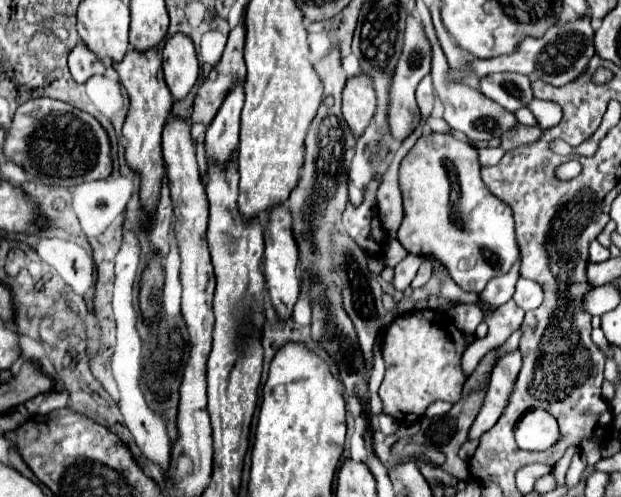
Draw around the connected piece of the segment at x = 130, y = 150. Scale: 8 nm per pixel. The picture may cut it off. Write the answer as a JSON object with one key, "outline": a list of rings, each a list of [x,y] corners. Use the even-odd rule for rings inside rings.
{"outline":[[[156,48],[144,52],[126,52],[126,56],[112,64],[120,76],[120,84],[126,88],[130,106],[124,118],[122,134],[126,138],[126,160],[132,170],[136,170],[142,178],[140,186],[140,200],[142,208],[152,212],[158,198],[160,198],[160,178],[164,174],[164,160],[162,160],[162,130],[172,112],[172,94],[162,76],[162,56]]]}

